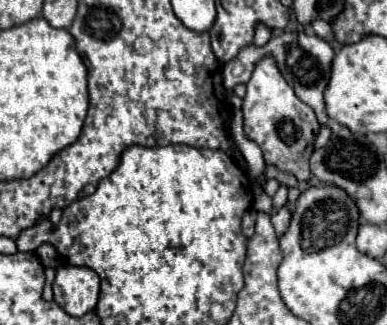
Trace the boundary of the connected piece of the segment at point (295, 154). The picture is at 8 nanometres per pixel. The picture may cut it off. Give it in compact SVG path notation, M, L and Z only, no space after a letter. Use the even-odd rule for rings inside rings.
M265 56L255 64L251 80L247 82L247 94L243 98L241 110L243 110L243 132L263 150L265 162L283 172L293 172L297 180L307 180L311 174L307 156L313 154L313 140L315 130L319 130L319 122L315 120L311 108L307 108L307 104L303 104L295 96L293 88L285 82L273 56Z

